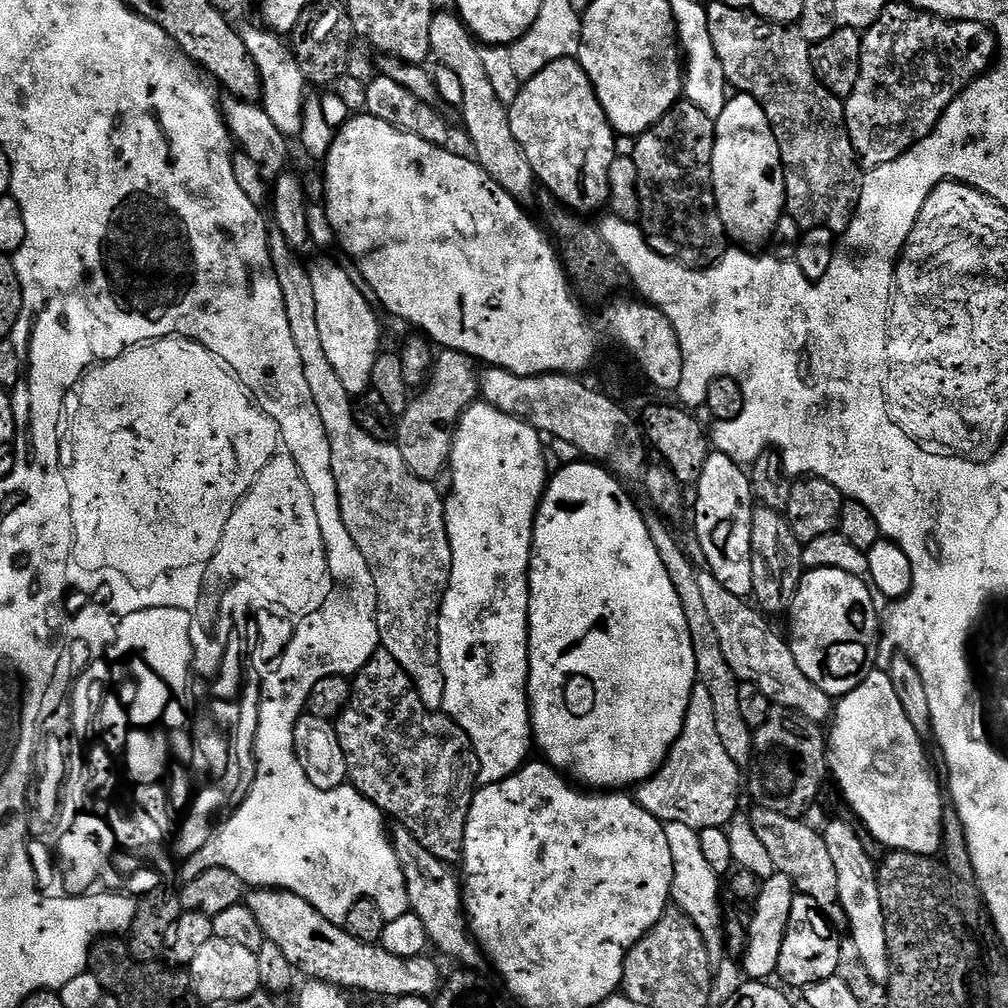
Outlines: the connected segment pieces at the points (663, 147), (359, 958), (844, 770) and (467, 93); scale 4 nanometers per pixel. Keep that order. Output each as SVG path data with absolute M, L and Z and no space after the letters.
M689 102L675 104L650 130L635 137L636 149L630 152L638 166L638 198L640 219L648 244L668 260L676 260L685 268L707 268L726 251L726 233L712 185L712 155L716 141L716 122Z
M257 888L247 893L246 903L250 914L258 918L258 926L262 926L265 941L278 946L278 950L282 950L287 960L294 962L296 969L305 977L324 980L341 990L357 988L372 996L389 996L392 1002L401 1000L403 996L432 998L440 990L440 968L428 954L400 956L397 952L386 951L380 944L358 942L358 938L350 938L337 921L318 914L306 898L298 898L293 892Z
M873 670L864 677L864 681L858 685L850 694L839 697L835 701L834 711L830 721L830 727L826 732L826 743L828 746L828 770L831 779L836 779L836 784L840 787L840 792L844 795L846 803L852 807L852 812L858 819L864 823L864 828L877 840L880 844L885 844L885 849L895 850L898 852L909 852L910 854L922 854L923 856L936 856L944 846L944 831L942 830L942 818L944 817L944 809L946 800L940 797L940 788L942 792L942 784L936 781L936 776L932 773L932 764L928 761L928 752L924 749L926 744L925 737L918 734L918 730L914 730L914 726L910 726L910 718L906 718L905 712L902 711L902 702L898 702L898 693L894 690L894 682L890 682L887 671Z
M437 11L433 15L430 22L430 50L434 60L438 62L437 65L450 70L458 78L458 84L462 86L462 102L458 105L458 112L464 115L464 126L468 130L468 136L472 139L473 146L476 147L475 159L480 167L486 170L486 174L490 174L490 178L494 178L494 182L498 182L498 186L502 186L502 190L506 190L506 194L513 196L521 206L528 206L528 203L536 196L538 181L522 146L518 146L518 138L514 138L514 134L510 130L508 105L498 102L498 94L494 94L494 85L491 84L490 78L486 74L486 66L482 62L480 49L481 45L476 37L468 31L464 21L455 11Z

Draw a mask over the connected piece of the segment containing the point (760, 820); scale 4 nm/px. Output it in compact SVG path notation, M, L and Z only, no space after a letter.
M759 806L753 807L750 815L758 838L766 845L766 851L774 862L777 872L786 874L790 882L802 896L814 898L820 911L828 917L833 925L845 923L843 908L839 902L837 871L834 870L833 859L826 850L826 842L819 831L816 832L800 818L774 814L774 810L766 810Z

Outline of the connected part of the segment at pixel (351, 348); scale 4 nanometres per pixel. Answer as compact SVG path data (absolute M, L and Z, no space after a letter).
M316 260L308 268L310 283L314 286L314 307L318 310L318 335L322 338L322 350L326 350L326 358L330 366L334 366L334 374L338 374L342 386L346 386L348 395L359 398L371 389L374 362L381 354L382 345L377 309L370 303L353 273L349 272L332 260Z

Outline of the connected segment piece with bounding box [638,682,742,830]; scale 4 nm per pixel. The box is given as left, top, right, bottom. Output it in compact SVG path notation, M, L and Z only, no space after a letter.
M699 682L693 686L682 734L678 734L663 766L639 785L638 792L638 803L664 824L682 822L682 826L697 830L724 828L737 815L740 792L742 796L742 768L726 754L718 739L714 705L706 686Z

